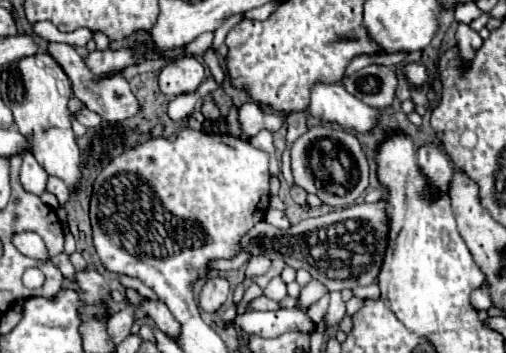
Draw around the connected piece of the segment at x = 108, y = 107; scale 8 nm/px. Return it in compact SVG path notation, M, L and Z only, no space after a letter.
M48 42L46 46L46 54L50 54L60 66L62 70L66 72L66 76L70 78L72 82L72 92L74 96L92 112L96 112L98 116L102 116L104 120L108 122L120 122L120 120L126 120L130 116L134 116L140 108L138 100L134 98L134 94L130 92L130 86L128 86L128 80L124 78L124 72L122 70L114 70L114 72L108 72L108 74L102 74L102 76L96 76L84 62L84 58L76 52L74 46L70 44L60 44L60 42Z

